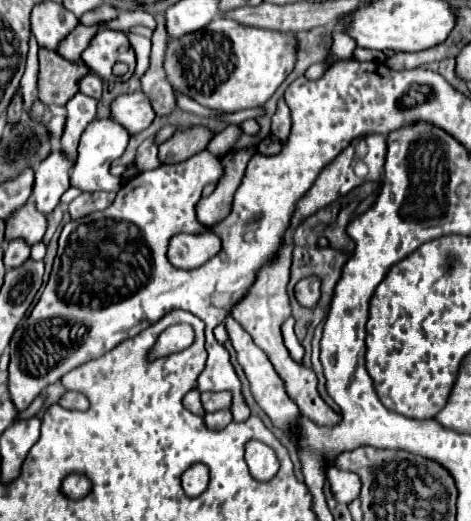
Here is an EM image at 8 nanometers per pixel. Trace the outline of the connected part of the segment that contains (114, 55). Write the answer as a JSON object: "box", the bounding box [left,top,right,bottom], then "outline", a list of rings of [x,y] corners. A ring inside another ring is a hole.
{"box":[82,28,136,82],"outline":[[[104,28],[102,32],[98,32],[98,36],[94,36],[90,48],[86,48],[86,52],[82,54],[82,62],[86,62],[88,68],[96,72],[104,82],[116,82],[120,78],[112,72],[114,64],[126,62],[130,66],[130,76],[132,68],[136,66],[136,54],[124,32]]]}

